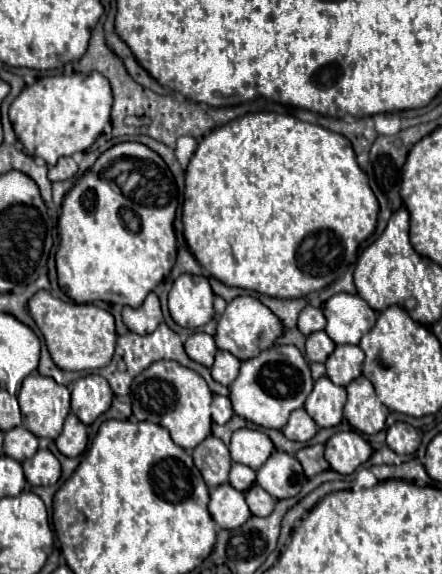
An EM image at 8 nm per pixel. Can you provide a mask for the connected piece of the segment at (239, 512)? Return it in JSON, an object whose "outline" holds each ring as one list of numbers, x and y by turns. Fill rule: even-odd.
{"outline":[[221,484,211,492,209,514,217,522,219,528,231,530,245,524,251,516,251,510,245,502,243,492,235,490,229,484]]}

